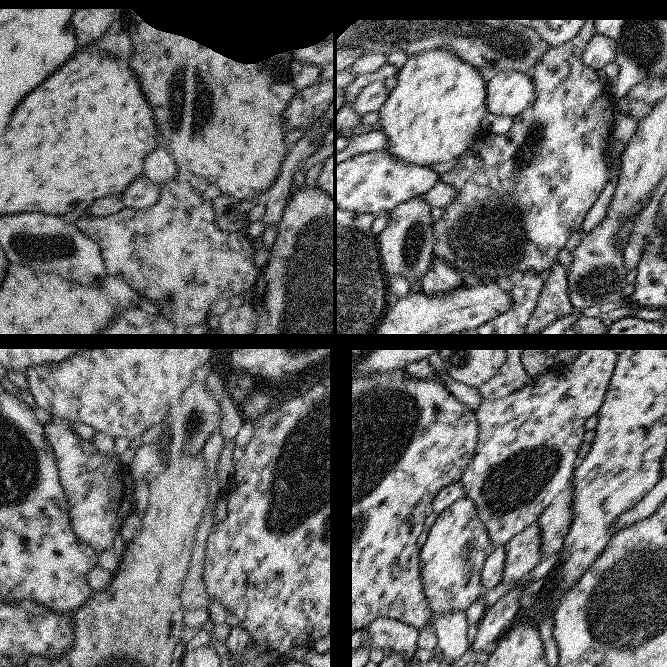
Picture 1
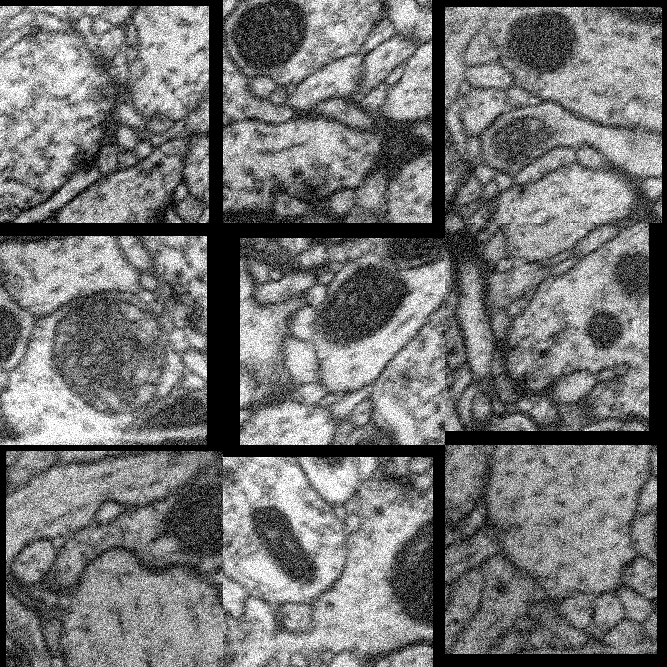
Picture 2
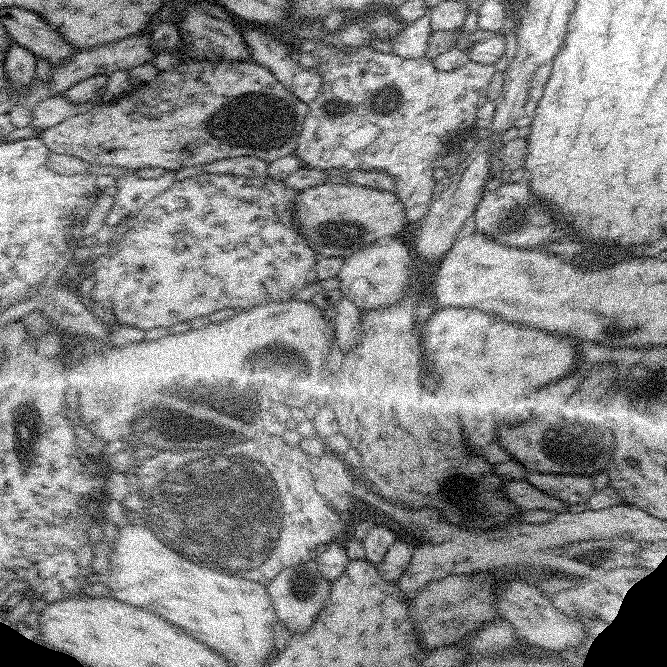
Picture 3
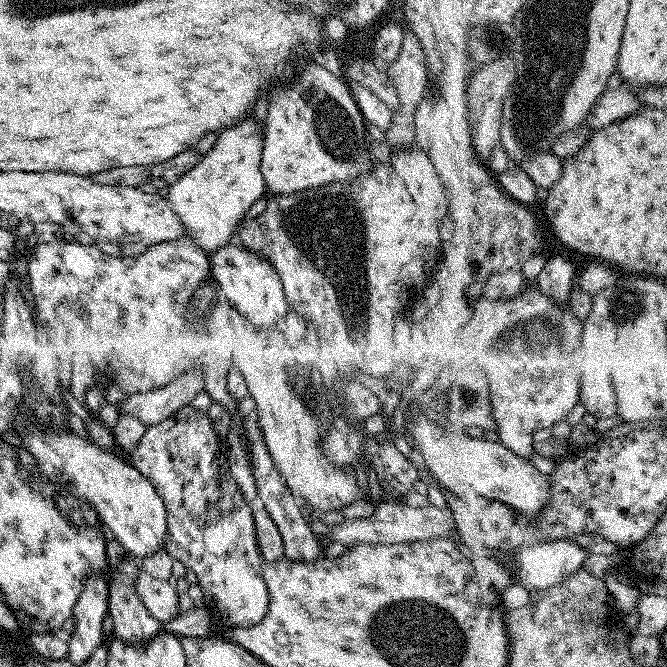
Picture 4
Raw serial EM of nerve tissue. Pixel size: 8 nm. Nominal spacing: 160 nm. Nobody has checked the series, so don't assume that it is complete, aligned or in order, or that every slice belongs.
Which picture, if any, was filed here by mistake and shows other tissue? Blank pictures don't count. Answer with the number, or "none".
none

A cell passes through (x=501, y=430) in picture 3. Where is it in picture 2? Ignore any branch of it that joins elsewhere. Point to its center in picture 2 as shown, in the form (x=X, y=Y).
(x=520, y=137)

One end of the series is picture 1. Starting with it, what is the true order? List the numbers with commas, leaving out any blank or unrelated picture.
1, 2, 3, 4

